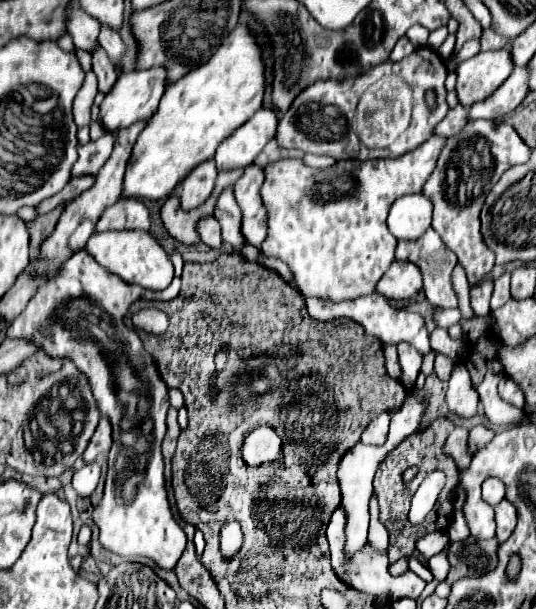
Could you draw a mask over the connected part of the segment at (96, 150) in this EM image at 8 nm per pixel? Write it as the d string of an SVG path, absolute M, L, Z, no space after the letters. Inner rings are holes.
M106 132L100 140L96 142L88 142L86 146L80 146L78 148L78 160L70 172L70 176L84 176L84 174L90 174L90 176L96 176L98 170L104 166L104 162L110 158L112 154L112 148L114 148L114 136L110 132Z

